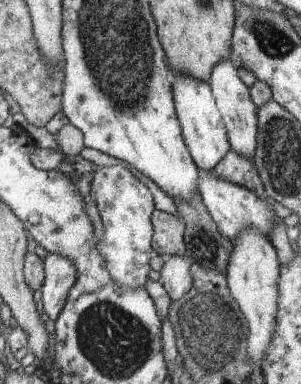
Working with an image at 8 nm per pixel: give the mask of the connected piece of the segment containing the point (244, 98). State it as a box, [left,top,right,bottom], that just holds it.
[208,59,258,162]

